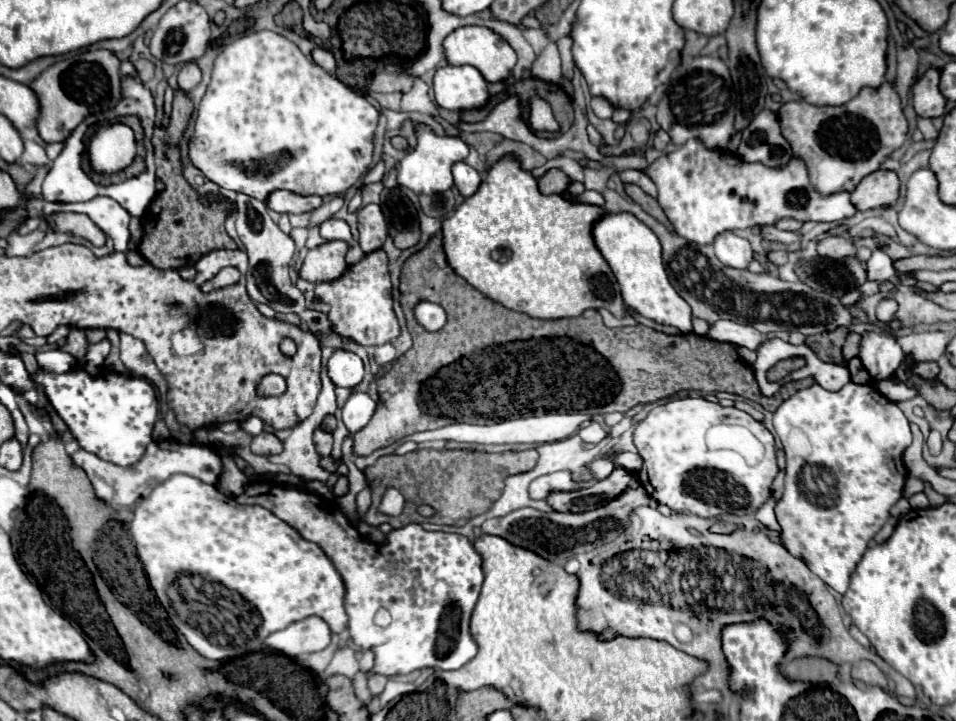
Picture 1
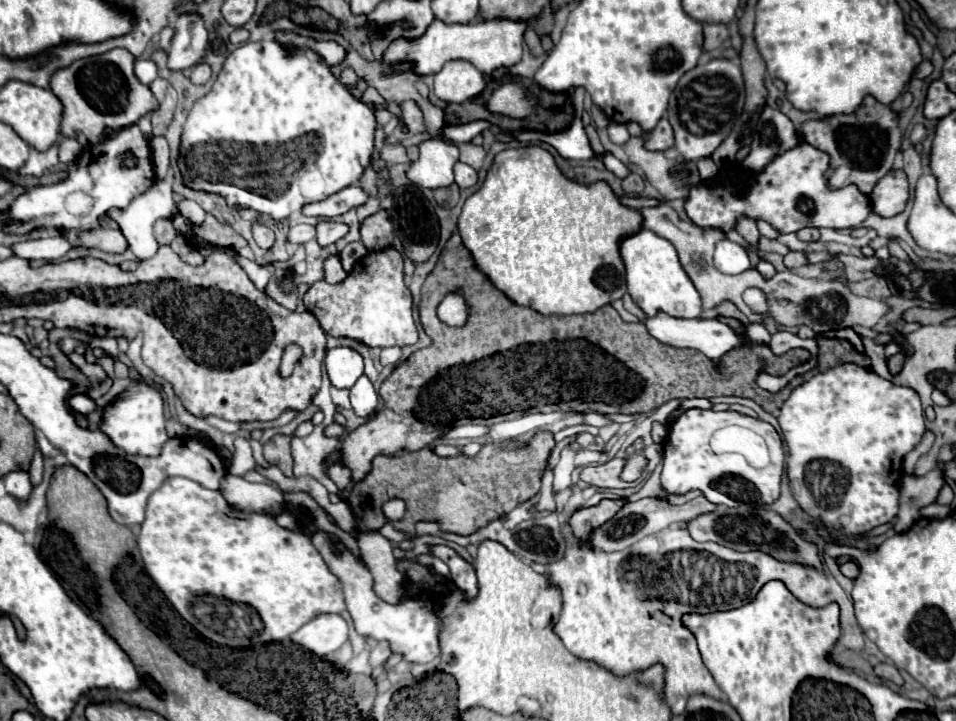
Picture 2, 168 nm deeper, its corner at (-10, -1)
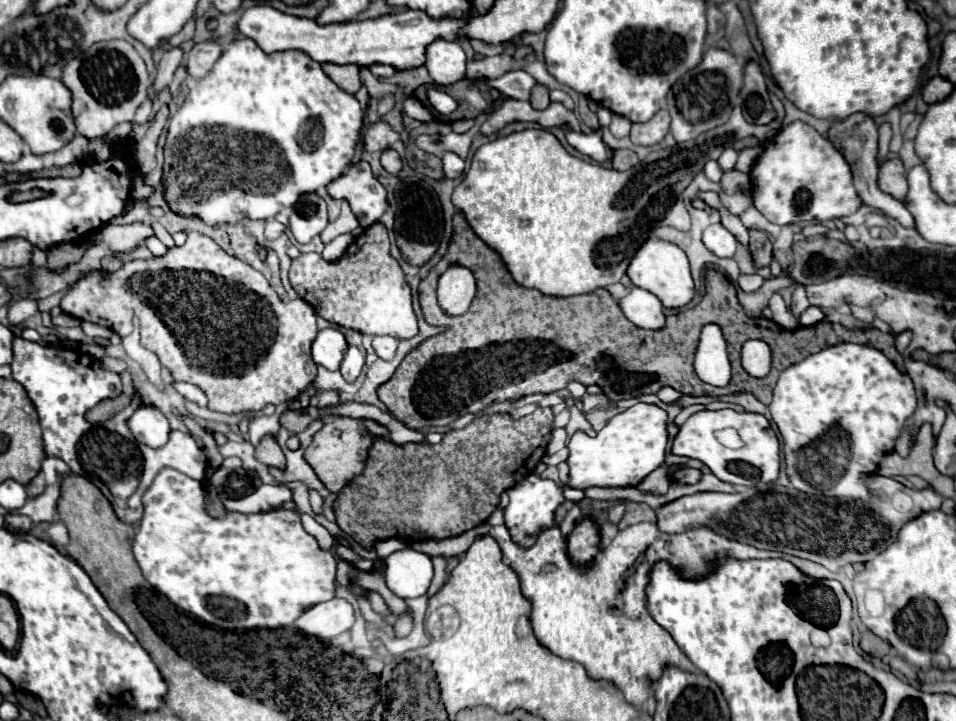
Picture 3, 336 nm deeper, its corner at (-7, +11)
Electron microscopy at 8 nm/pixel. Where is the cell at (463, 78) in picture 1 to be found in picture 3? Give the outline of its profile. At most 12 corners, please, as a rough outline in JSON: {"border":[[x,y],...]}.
{"border":[[437,39],[425,63],[437,85],[465,79],[467,57],[459,43]]}

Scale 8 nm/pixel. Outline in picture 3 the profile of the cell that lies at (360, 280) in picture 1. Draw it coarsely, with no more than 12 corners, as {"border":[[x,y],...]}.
{"border":[[387,229],[339,261],[293,259],[289,279],[319,317],[411,339],[417,317]]}

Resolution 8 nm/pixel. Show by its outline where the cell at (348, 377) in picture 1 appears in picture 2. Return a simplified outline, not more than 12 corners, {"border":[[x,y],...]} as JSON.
{"border":[[334,347],[326,373],[334,387],[350,389],[364,373],[358,351]]}

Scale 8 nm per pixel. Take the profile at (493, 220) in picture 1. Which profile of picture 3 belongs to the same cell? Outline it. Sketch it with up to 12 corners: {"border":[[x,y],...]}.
{"border":[[723,127],[623,173],[525,129],[453,191],[519,285],[619,283]]}

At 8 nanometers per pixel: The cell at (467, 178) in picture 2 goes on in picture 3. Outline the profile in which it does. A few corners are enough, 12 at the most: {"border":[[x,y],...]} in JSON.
{"border":[[445,153],[443,171],[447,179],[463,173],[465,161],[459,155]]}

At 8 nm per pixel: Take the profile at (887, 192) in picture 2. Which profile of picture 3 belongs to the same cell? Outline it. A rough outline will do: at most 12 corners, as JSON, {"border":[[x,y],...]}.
{"border":[[887,159],[879,167],[883,193],[903,201],[907,171],[901,159]]}

